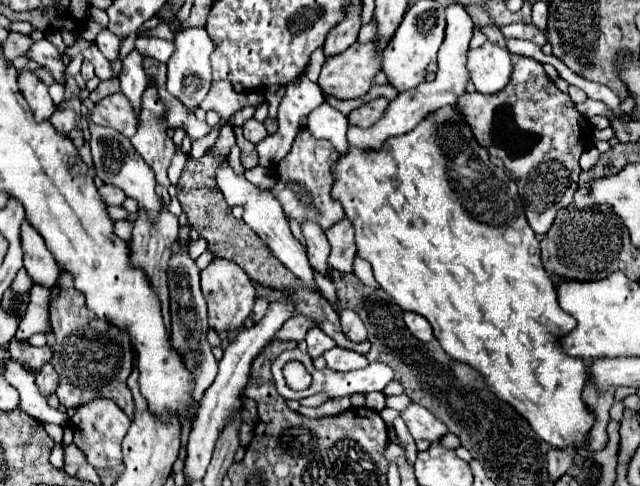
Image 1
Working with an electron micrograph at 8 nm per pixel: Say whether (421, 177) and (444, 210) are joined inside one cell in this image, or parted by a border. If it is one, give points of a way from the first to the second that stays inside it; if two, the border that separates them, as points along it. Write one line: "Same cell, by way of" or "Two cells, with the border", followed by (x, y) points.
Same cell, by way of (438, 194)

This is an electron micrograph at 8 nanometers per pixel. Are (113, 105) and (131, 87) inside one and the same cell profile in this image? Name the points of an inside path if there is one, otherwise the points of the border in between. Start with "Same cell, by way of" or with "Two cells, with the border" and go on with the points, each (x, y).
Two cells, with the border (120, 91), (127, 97), (127, 100), (129, 100), (129, 102), (131, 103), (131, 108), (133, 109), (134, 115), (137, 117), (137, 120), (139, 121)

